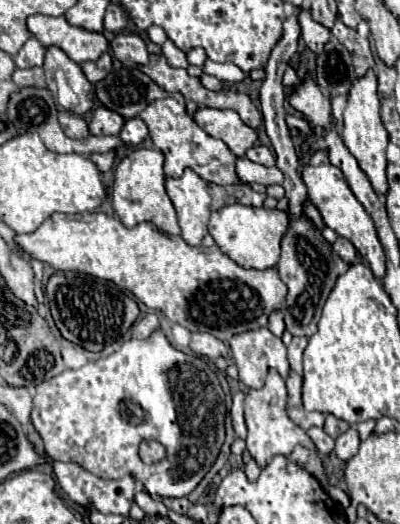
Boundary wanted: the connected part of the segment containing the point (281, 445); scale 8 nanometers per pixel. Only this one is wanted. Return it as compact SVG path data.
M269 369L267 381L261 389L251 389L245 395L245 421L247 421L247 451L251 453L251 457L257 461L257 465L263 469L275 455L285 455L289 461L297 463L299 467L303 467L307 473L311 473L313 477L317 477L317 481L321 481L323 489L331 495L333 501L337 501L341 507L349 507L349 497L345 491L341 491L339 487L329 485L327 477L325 477L325 469L323 463L317 455L317 447L313 445L311 437L297 427L285 409L287 403L287 389L285 389L285 381L281 379L281 375L275 369Z

